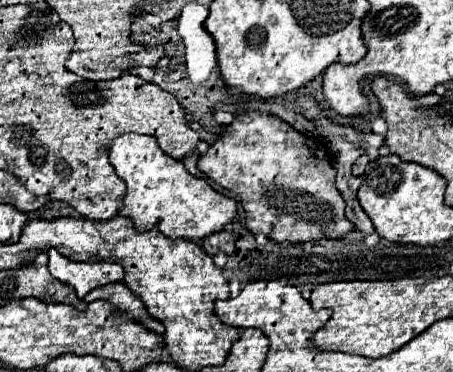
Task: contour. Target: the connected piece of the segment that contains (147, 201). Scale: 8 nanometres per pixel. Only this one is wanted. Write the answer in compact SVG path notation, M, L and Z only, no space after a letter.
M123 134L113 140L113 146L109 150L109 162L113 164L115 172L119 178L125 180L127 184L127 196L123 200L121 216L131 216L133 224L139 231L149 230L153 224L161 226L161 232L167 234L169 238L205 238L211 232L221 232L229 222L233 222L237 214L237 202L233 198L227 198L219 192L215 192L207 180L197 178L187 172L181 160L171 158L165 154L157 138L151 138L147 134Z

